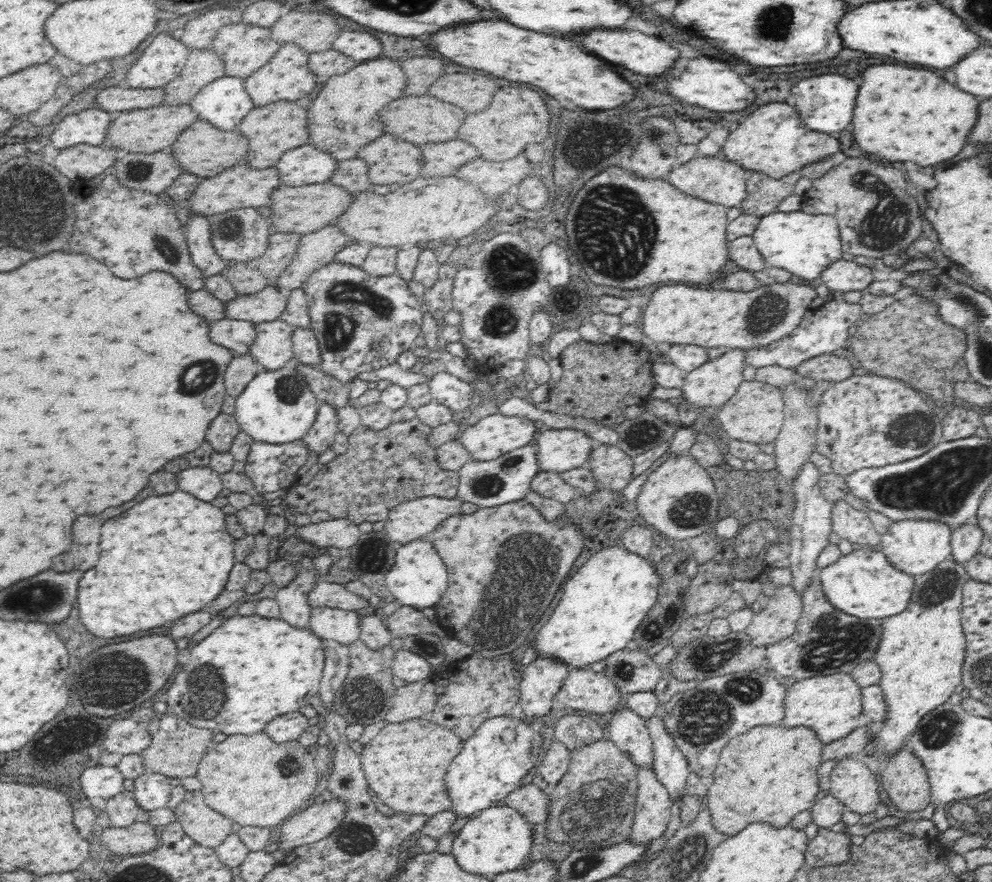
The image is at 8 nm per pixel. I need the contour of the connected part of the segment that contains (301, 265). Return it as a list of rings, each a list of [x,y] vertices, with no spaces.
[[[334,224],[310,234],[301,235],[296,254],[290,266],[276,278],[277,286],[289,292],[302,288],[306,277],[316,270],[331,264],[336,254],[354,242],[343,230]]]

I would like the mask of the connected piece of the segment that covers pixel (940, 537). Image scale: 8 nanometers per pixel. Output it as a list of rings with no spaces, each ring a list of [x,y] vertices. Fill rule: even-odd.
[[[904,520],[892,523],[888,532],[880,536],[881,551],[895,569],[916,578],[929,573],[942,561],[951,559],[951,535],[951,529],[940,522]]]

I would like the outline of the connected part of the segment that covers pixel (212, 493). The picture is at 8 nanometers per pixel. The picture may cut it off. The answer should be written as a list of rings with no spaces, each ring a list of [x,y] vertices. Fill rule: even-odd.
[[[188,468],[178,474],[180,490],[203,501],[211,502],[223,490],[221,474],[210,468]]]

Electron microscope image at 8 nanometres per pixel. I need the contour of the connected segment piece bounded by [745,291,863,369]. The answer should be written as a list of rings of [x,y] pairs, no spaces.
[[[831,291],[825,298],[816,297],[805,312],[799,327],[783,339],[773,342],[771,345],[745,351],[745,362],[756,368],[760,366],[772,366],[778,364],[784,368],[795,368],[809,358],[830,354],[839,349],[846,349],[848,340],[848,328],[860,323],[863,314],[859,303],[849,304],[842,299],[842,293]]]

